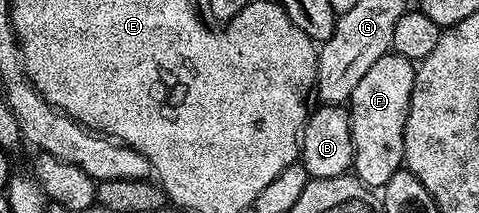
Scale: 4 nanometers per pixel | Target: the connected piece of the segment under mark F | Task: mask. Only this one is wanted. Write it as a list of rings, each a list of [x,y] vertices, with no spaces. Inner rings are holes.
[[[387,52],[375,60],[367,75],[356,84],[347,102],[353,136],[352,172],[369,186],[380,190],[403,167],[405,159],[405,124],[411,103],[411,91],[417,74],[414,62],[395,52]]]

